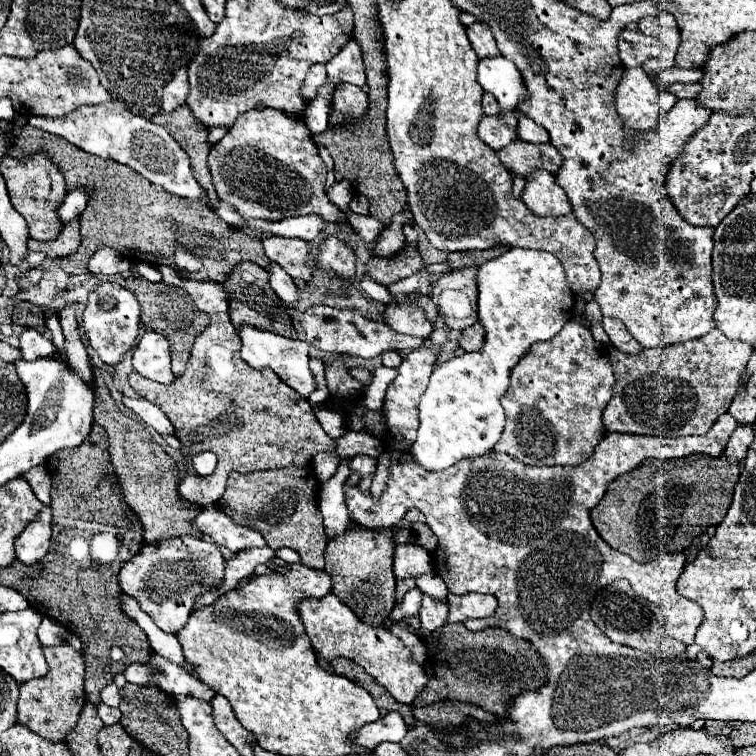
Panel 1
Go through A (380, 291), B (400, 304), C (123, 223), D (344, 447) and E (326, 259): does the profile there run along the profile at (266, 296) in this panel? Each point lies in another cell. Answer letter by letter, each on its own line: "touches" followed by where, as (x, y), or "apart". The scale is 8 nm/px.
A: apart
B: apart
C: touches (242, 263)
D: touches (228, 308)
E: apart

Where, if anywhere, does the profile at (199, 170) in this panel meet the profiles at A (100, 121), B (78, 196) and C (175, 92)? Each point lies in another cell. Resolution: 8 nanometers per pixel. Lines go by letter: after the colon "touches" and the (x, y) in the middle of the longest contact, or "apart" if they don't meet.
A: touches (184, 152)
B: apart
C: touches (174, 109)

